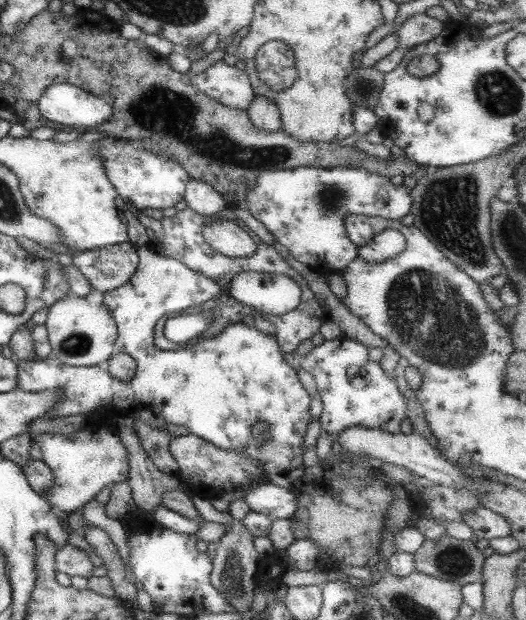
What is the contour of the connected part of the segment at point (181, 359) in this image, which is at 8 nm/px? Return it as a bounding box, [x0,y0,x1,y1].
[16,245,311,489]

